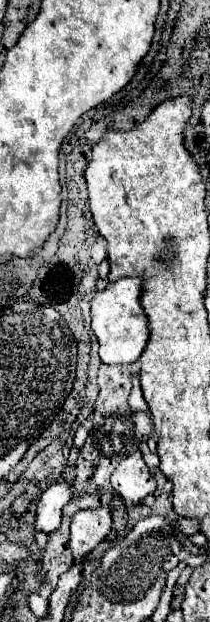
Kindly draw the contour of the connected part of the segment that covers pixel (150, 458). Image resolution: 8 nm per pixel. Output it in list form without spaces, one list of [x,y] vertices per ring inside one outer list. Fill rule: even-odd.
[[[147,442],[141,443],[141,445],[139,445],[139,449],[143,454],[143,459],[145,459],[145,463],[147,463],[147,467],[149,467],[151,471],[155,471],[155,469],[157,469],[157,465],[159,465],[159,457],[157,457],[155,453],[151,453],[147,445]]]

